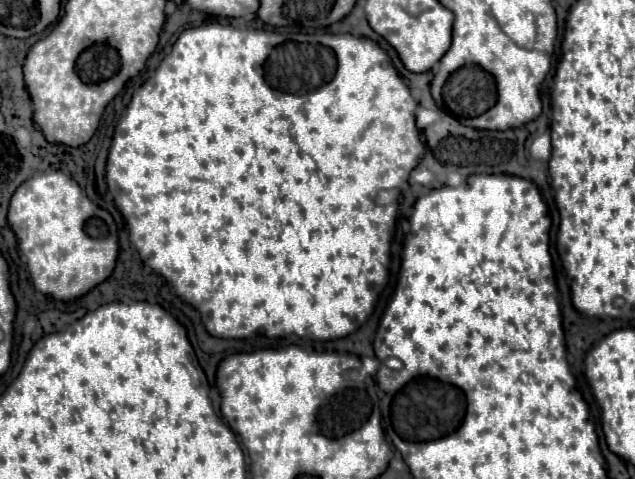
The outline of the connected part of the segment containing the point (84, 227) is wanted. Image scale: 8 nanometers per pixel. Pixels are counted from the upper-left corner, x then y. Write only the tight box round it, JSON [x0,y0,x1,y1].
[8,173,118,299]

